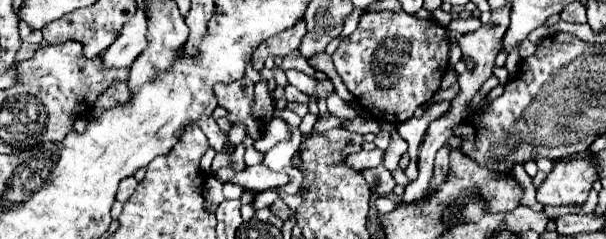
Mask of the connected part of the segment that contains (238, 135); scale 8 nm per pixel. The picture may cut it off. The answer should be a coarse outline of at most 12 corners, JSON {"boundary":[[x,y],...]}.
{"boundary":[[234,123],[228,131],[232,147],[242,143],[246,137],[246,125]]}

